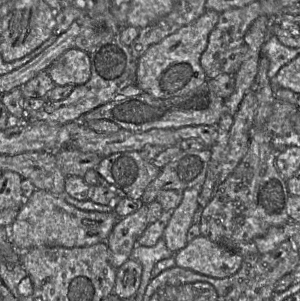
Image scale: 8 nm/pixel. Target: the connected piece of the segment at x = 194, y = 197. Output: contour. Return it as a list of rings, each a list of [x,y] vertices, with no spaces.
[[[201,186],[187,188],[180,205],[172,212],[172,217],[164,230],[166,245],[174,254],[187,244],[187,232],[194,223],[194,215],[199,209]]]

